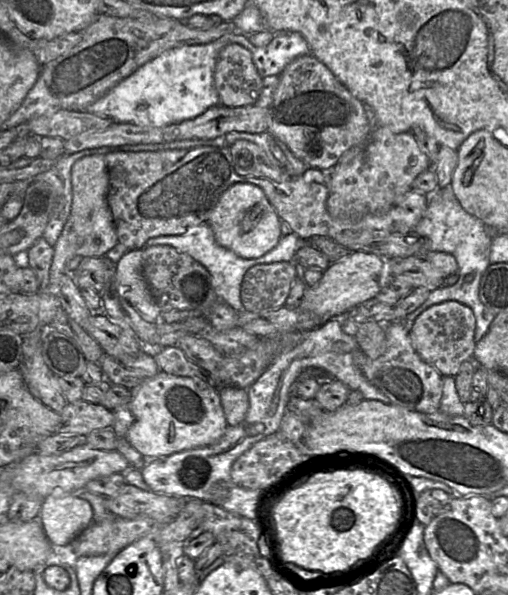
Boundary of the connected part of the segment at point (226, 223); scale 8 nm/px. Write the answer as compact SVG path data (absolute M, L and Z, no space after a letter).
M235 183L225 190L211 211L207 222L220 246L246 259L265 255L278 244L282 237L279 215L264 191L250 183Z

